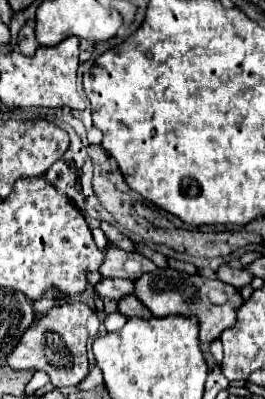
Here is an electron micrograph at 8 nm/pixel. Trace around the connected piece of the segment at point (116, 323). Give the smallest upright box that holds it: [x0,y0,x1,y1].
[104,312,128,332]

